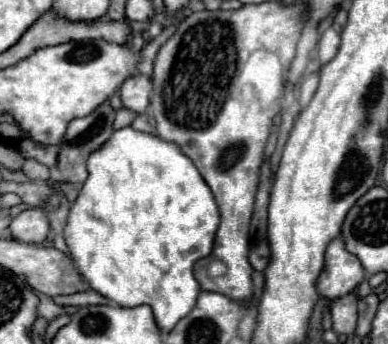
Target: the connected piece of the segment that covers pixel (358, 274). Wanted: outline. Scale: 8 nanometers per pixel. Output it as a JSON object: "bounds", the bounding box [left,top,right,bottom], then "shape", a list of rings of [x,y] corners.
{"bounds":[318,236,364,298],"shape":[[[342,236],[330,240],[324,256],[324,268],[318,276],[318,294],[326,298],[340,298],[350,294],[362,280],[364,268],[356,256],[344,248]]]}

